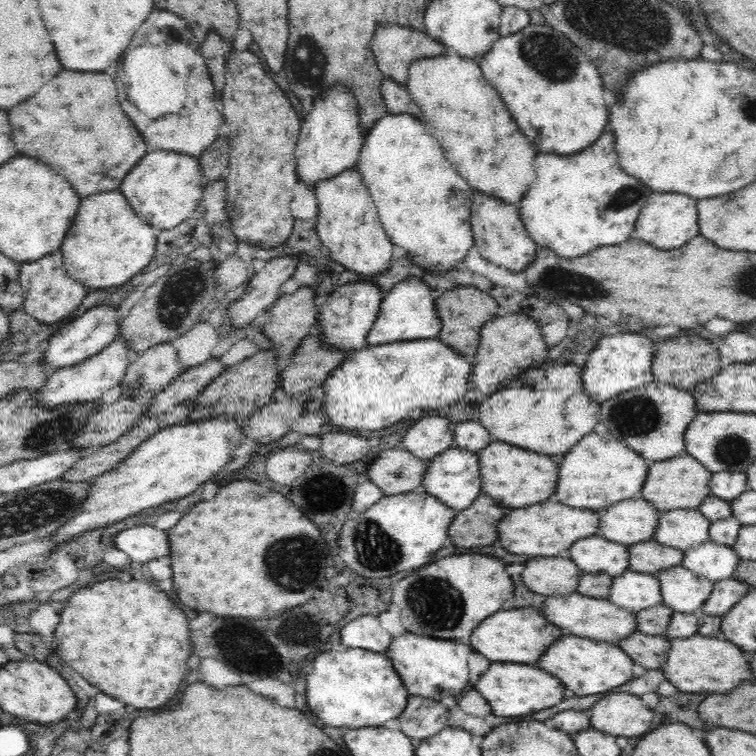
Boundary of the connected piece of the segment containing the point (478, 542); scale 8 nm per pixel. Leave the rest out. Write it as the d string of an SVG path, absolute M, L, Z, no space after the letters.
M478 495L474 502L468 508L456 513L448 527L448 536L450 542L460 548L472 548L472 546L488 546L494 540L498 540L496 534L496 522L500 522L500 518L504 518L504 510L488 496Z

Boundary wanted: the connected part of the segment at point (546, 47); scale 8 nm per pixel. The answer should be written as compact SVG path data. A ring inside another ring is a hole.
M530 24L525 26L522 30L516 31L514 34L508 35L507 37L500 37L496 42L493 42L490 50L487 50L482 55L480 68L484 70L484 76L494 84L494 88L496 88L496 90L500 92L500 96L504 98L504 102L506 102L506 106L508 106L512 118L516 120L516 124L518 124L518 128L522 130L522 134L526 136L526 140L528 140L536 150L540 150L540 152L560 152L560 154L564 154L564 152L578 152L578 150L590 146L599 137L599 134L602 134L602 131L608 130L609 95L606 88L603 86L603 80L597 66L587 54L582 54L582 50L580 50L578 46L574 46L562 32L553 29L548 26L548 24Z

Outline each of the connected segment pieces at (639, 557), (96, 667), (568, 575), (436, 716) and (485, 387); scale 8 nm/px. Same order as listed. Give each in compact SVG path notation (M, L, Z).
M653 538L628 545L627 549L629 552L628 570L651 575L659 570L680 565L684 555L684 551L664 546Z
M110 578L80 588L68 598L68 604L60 612L60 624L56 626L54 636L58 640L60 658L76 672L80 672L84 680L100 688L104 694L114 696L116 700L122 700L124 704L132 704L136 708L158 708L174 698L178 694L176 688L180 688L184 672L188 670L186 658L192 652L186 614L164 592L158 592L152 584L140 580L120 582Z
M565 554L558 557L530 557L522 571L522 580L532 592L544 596L576 591L583 571Z
M409 695L406 708L395 722L403 734L417 743L439 734L448 726L448 709L441 701Z
M499 313L497 317L484 324L480 330L480 344L472 361L470 390L492 394L494 384L500 380L517 379L534 362L548 360L548 343L544 341L542 329L528 314Z

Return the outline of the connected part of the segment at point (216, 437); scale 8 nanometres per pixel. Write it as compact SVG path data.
M218 415L201 421L186 419L163 428L142 442L114 470L90 481L92 486L88 498L74 518L68 518L56 530L53 541L56 545L63 545L89 530L120 522L141 510L194 494L200 484L211 480L232 460L232 452L240 446L243 437L241 425L232 415Z

